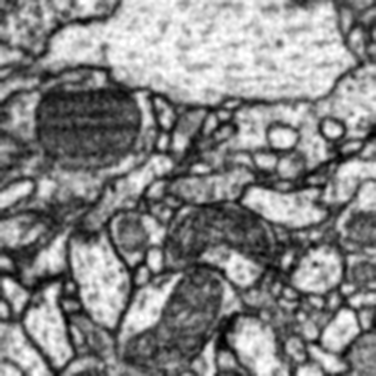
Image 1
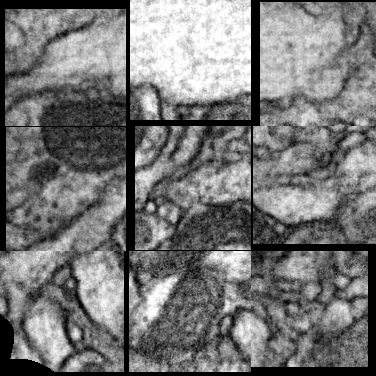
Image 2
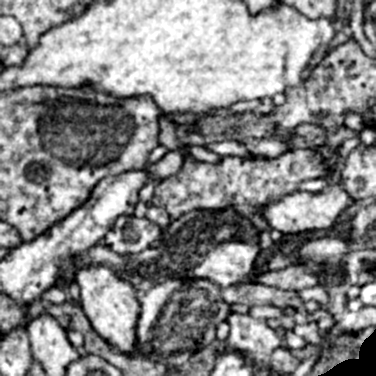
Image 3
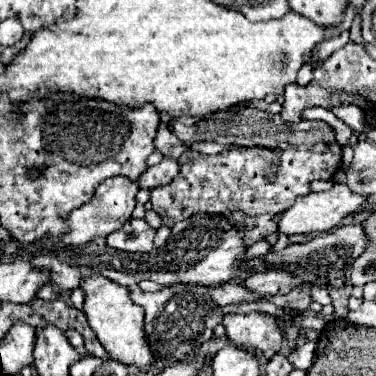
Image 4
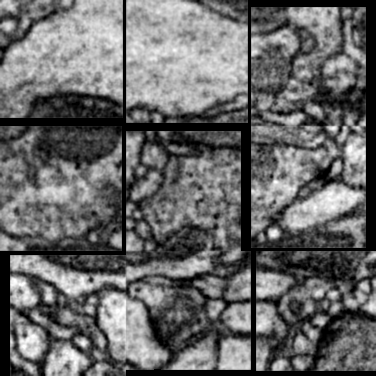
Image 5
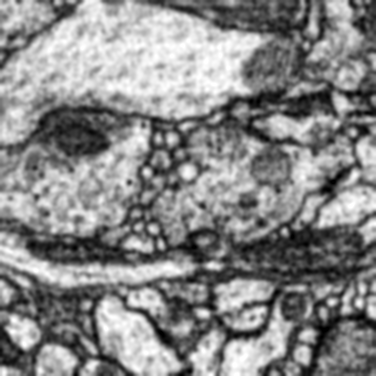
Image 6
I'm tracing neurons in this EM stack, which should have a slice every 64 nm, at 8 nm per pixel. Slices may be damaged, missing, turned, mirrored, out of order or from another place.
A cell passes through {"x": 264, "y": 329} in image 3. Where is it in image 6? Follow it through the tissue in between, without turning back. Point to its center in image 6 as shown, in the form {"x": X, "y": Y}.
{"x": 253, "y": 320}

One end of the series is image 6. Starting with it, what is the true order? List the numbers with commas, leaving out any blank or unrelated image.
6, 5, 4, 3, 2, 1

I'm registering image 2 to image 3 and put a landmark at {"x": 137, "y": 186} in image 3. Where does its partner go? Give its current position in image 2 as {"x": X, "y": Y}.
{"x": 146, "y": 185}

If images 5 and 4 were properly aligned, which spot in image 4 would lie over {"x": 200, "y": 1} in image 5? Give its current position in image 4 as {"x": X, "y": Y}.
{"x": 204, "y": 4}

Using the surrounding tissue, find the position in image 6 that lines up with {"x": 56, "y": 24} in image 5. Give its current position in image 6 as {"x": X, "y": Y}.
{"x": 59, "y": 32}

